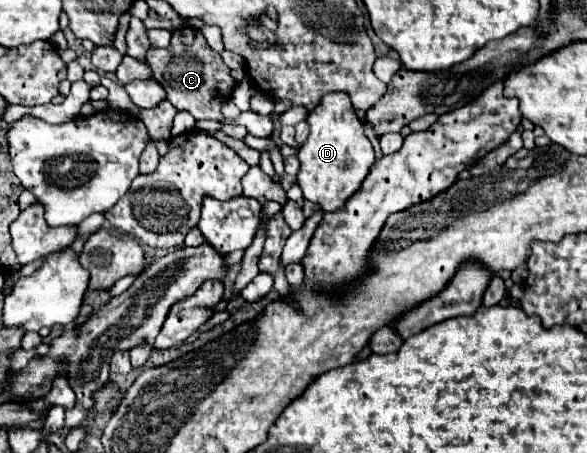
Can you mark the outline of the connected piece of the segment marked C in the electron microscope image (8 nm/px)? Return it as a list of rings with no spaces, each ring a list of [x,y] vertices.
[[[186,27],[182,31],[174,31],[170,47],[150,47],[146,61],[154,71],[154,79],[166,89],[168,101],[178,111],[188,111],[194,119],[222,119],[220,107],[222,103],[226,103],[226,99],[230,99],[234,79],[230,77],[230,69],[226,67],[222,57],[210,49],[210,45],[198,29]]]

